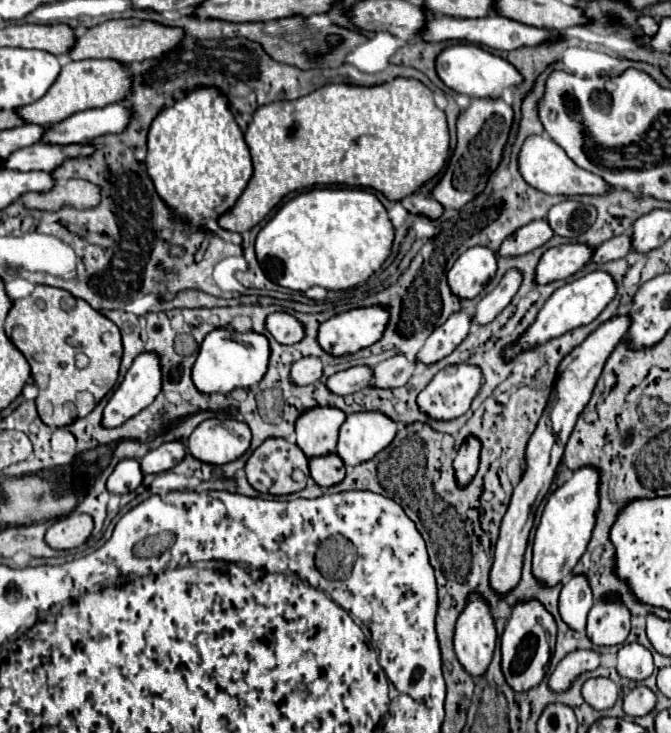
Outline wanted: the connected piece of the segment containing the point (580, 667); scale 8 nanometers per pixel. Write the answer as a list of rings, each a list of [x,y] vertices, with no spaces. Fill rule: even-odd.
[[[576,650],[570,652],[552,672],[548,686],[554,692],[566,692],[566,688],[572,686],[572,682],[582,674],[596,670],[600,664],[600,654],[594,650]]]

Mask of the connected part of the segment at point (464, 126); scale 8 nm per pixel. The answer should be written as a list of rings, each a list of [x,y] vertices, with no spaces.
[[[476,98],[476,100],[472,100],[470,108],[460,114],[458,124],[456,124],[458,126],[458,146],[450,158],[450,164],[448,164],[444,176],[432,190],[432,196],[444,208],[460,210],[486,188],[490,174],[502,162],[502,150],[508,142],[512,122],[514,122],[514,110],[502,98],[496,98],[496,100]]]

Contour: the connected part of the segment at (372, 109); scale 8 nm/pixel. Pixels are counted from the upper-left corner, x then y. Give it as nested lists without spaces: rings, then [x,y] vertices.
[[[396,78],[394,82],[368,88],[350,84],[326,84],[298,100],[280,100],[266,104],[254,112],[244,140],[254,160],[254,174],[236,206],[218,218],[220,228],[228,232],[246,232],[254,228],[286,194],[312,186],[344,184],[374,188],[388,200],[398,202],[438,176],[450,152],[450,136],[444,112],[434,104],[432,90],[412,78]]]

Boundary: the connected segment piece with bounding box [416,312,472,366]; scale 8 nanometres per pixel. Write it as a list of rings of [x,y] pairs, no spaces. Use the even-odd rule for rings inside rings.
[[[462,312],[452,314],[440,328],[436,328],[428,336],[424,346],[416,354],[416,362],[430,366],[430,364],[446,358],[450,352],[454,352],[458,348],[458,344],[466,338],[466,334],[470,330],[470,320],[472,320],[470,314],[462,314]]]

